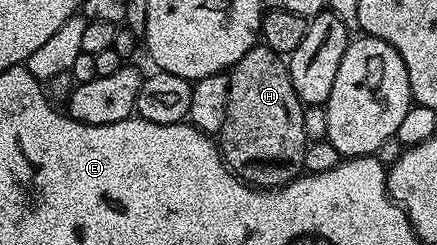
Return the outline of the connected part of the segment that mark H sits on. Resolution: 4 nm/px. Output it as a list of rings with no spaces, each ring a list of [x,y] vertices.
[[[258,43],[247,51],[242,60],[235,63],[228,76],[226,119],[218,132],[221,158],[229,170],[249,186],[271,189],[291,183],[303,170],[308,140],[302,120],[304,104],[297,96],[293,82],[290,81],[287,62],[263,43]]]

